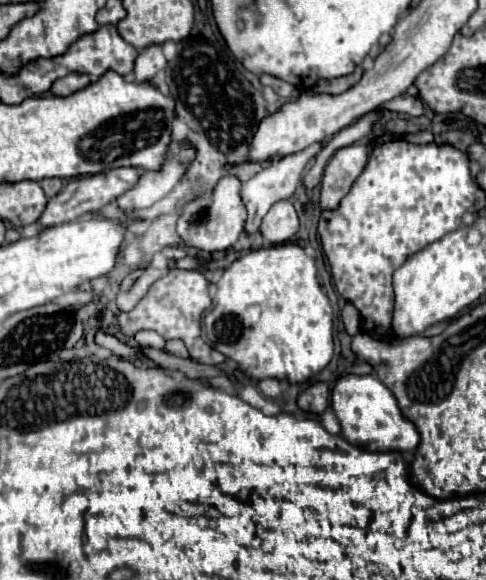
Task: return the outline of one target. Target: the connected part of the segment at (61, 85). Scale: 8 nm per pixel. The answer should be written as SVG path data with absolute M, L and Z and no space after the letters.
M69 73L61 79L57 79L53 85L51 85L51 93L53 95L59 95L59 97L67 97L83 87L87 87L91 83L91 77L83 75L83 73Z

